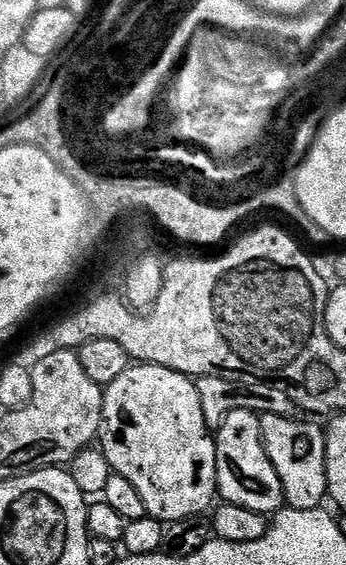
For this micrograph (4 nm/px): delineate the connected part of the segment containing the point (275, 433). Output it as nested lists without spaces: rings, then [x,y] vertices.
[[[263,413],[260,417],[262,438],[266,446],[266,454],[270,454],[270,462],[274,462],[274,470],[278,470],[278,478],[284,487],[284,502],[289,508],[310,510],[321,507],[328,496],[328,479],[326,478],[326,442],[324,441],[325,429],[316,424],[311,424],[308,418],[293,418],[279,416],[278,414]]]

